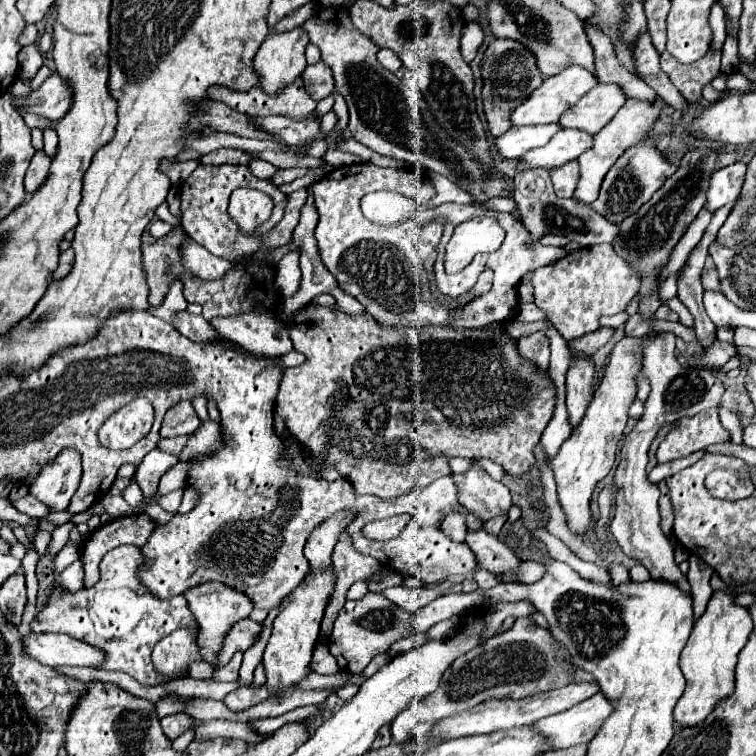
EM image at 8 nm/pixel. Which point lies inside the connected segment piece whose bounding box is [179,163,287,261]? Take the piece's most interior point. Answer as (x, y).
(205, 195)

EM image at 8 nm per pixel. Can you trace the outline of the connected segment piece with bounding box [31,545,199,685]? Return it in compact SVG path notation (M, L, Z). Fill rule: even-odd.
M119 545L101 561L101 579L91 589L67 593L61 587L49 597L47 607L31 621L31 631L67 633L75 639L101 647L107 653L103 669L115 669L131 675L141 685L159 685L163 679L151 663L153 647L179 627L199 629L185 597L159 599L147 591L135 577L139 565L139 547Z

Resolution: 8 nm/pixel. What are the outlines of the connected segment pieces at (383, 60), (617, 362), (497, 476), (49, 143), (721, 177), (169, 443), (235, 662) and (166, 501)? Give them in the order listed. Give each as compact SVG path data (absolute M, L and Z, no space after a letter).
M381 49L381 51L377 53L377 59L379 59L379 63L381 63L385 69L389 69L389 71L393 73L401 67L401 59L399 59L391 49Z
M623 337L621 341L615 343L609 363L605 365L601 383L593 395L593 401L591 401L579 429L561 445L559 453L549 463L549 467L555 475L563 513L567 517L571 531L577 535L581 535L591 521L589 501L591 501L595 485L609 473L609 469L615 463L617 443L621 441L623 429L627 425L629 407L633 405L633 401L637 397L637 377L643 367L641 363L643 363L643 343L645 341L647 341L647 337L641 337L641 339Z
M477 459L477 463L495 479L495 481L503 481L503 477L505 477L505 471L503 471L503 467L501 465L497 465L497 463L493 463L493 461L489 461L489 459Z
M47 127L45 131L43 131L43 141L45 141L45 153L49 155L49 157L53 157L55 155L55 151L57 151L57 135L55 135L55 129L53 127Z
M736 162L713 173L711 187L707 191L707 203L705 203L705 207L709 207L711 213L721 205L735 201L745 181L746 171L747 165Z
M175 437L175 439L159 439L159 449L161 451L167 451L167 453L171 453L171 455L181 455L181 451L185 449L185 445L187 445L187 441L189 441L189 437Z
M237 651L229 665L225 665L225 667L221 667L221 669L217 669L217 671L213 673L213 679L217 679L217 681L235 681L235 679L237 679L237 669L239 669L239 665L241 665L243 654L241 651Z
M173 491L173 493L167 493L163 495L163 499L159 501L159 505L167 511L177 511L179 505L181 505L181 499L183 499L183 491Z

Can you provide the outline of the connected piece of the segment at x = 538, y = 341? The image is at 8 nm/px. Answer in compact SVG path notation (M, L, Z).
M543 331L519 337L517 345L529 361L541 365L543 369L549 367L549 337Z

